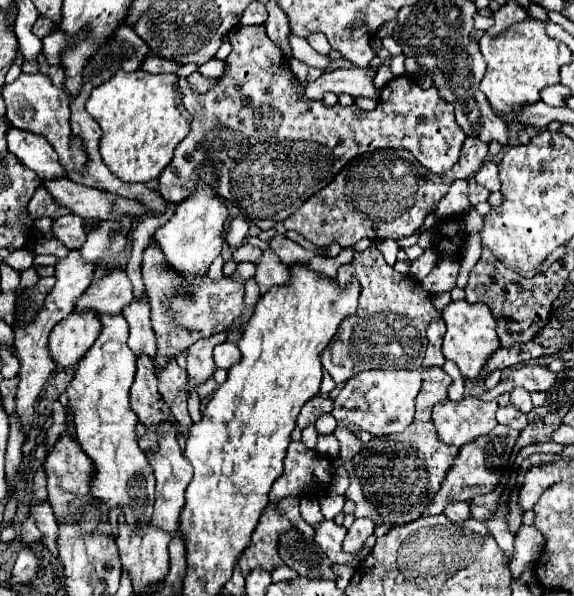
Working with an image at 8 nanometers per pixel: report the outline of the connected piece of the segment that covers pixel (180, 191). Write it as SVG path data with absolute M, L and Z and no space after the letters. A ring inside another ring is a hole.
M239 26L227 34L233 50L227 58L227 72L219 78L217 86L207 94L193 94L185 78L179 78L177 86L181 92L181 102L187 112L193 116L191 132L177 144L175 156L171 164L159 176L157 192L167 202L185 200L195 184L199 182L199 168L205 162L215 162L221 174L219 188L221 196L233 202L247 220L251 220L259 230L275 228L275 224L283 224L293 212L301 208L301 204L325 188L331 178L355 156L377 150L377 148L405 148L411 150L413 156L425 166L429 172L443 174L459 162L463 140L467 138L461 126L455 122L453 106L443 102L435 88L423 90L417 80L399 76L393 78L383 90L377 108L371 112L361 110L357 104L343 108L335 104L333 108L325 106L321 100L309 100L299 96L297 84L293 84L293 72L289 70L289 62L281 56L281 50L269 40L263 26Z

